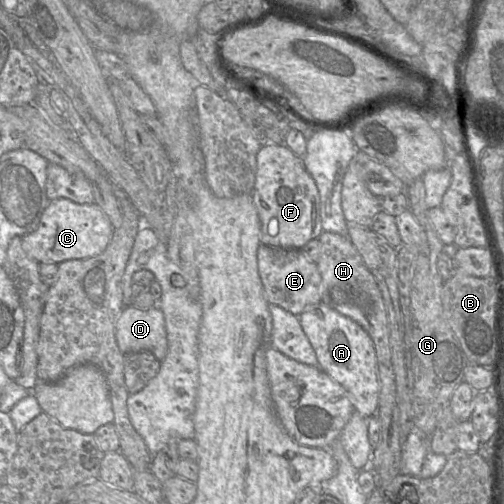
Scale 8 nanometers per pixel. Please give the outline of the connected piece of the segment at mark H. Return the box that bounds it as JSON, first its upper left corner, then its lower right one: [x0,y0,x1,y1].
[317,231,396,401]

